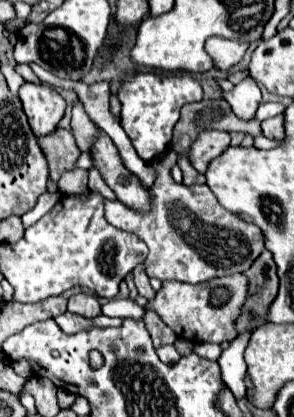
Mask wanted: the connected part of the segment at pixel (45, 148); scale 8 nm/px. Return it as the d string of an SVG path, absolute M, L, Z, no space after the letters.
M57 128L53 134L37 138L37 144L49 162L49 178L53 182L57 182L63 172L75 168L75 160L81 154L73 132L65 128Z

